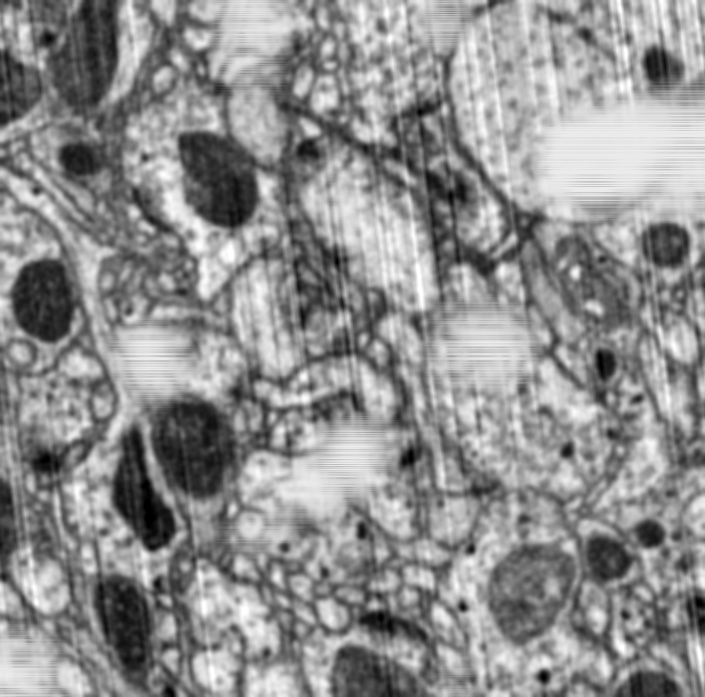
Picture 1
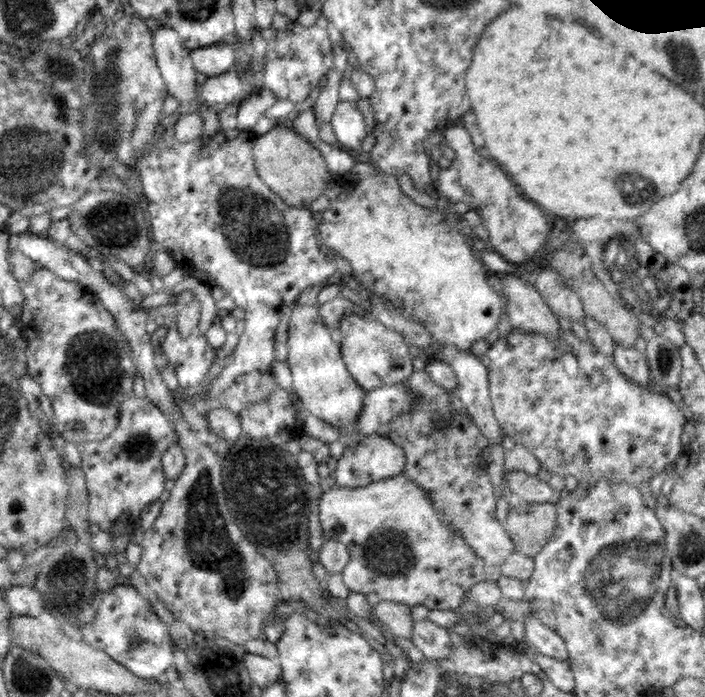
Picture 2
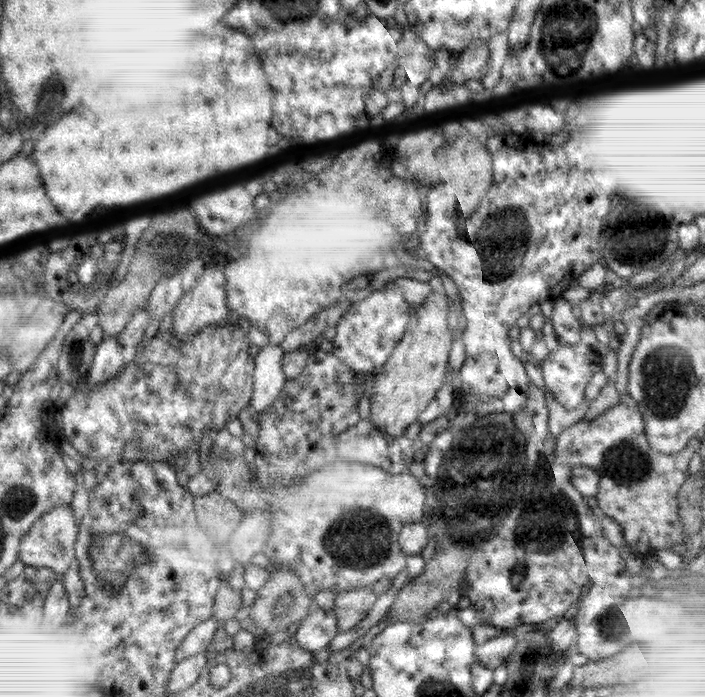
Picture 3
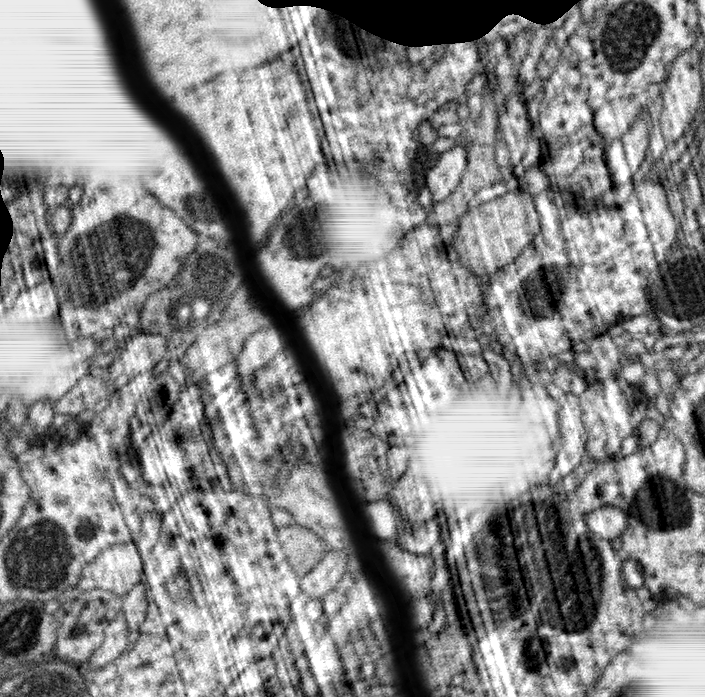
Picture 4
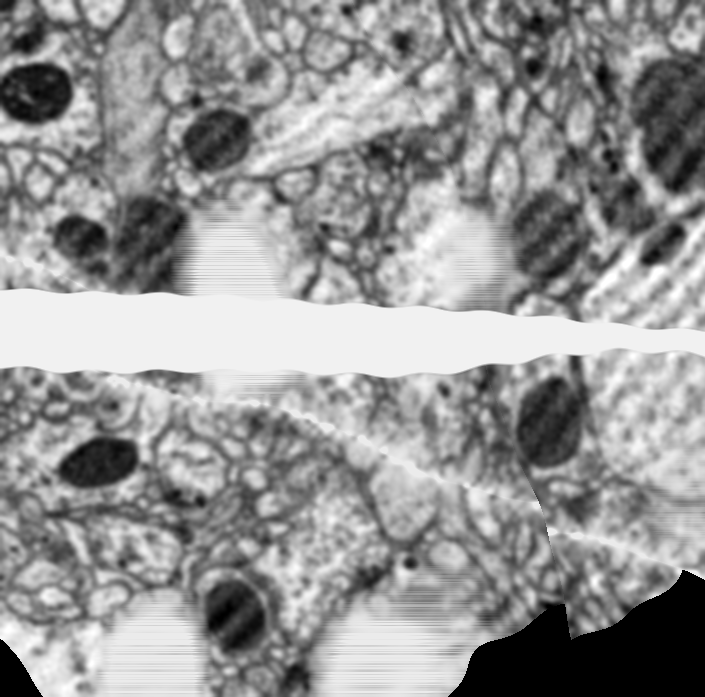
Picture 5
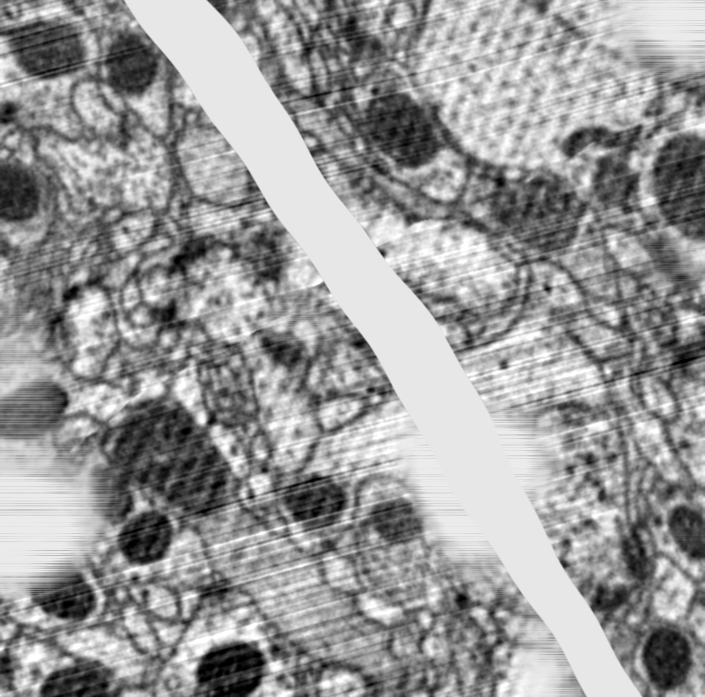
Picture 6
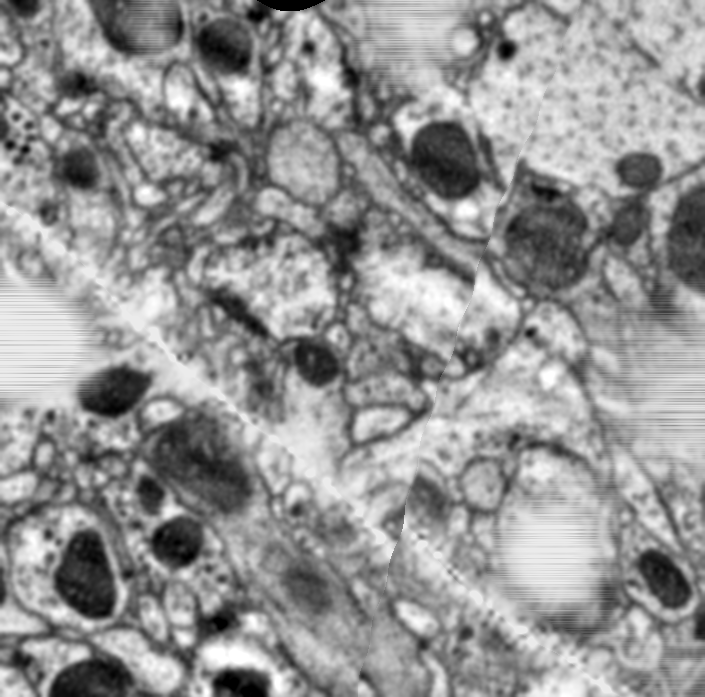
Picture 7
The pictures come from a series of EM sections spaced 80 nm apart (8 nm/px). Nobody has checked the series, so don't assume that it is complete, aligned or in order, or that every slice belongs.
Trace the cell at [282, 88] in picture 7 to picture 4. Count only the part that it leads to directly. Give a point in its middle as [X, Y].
[511, 131]

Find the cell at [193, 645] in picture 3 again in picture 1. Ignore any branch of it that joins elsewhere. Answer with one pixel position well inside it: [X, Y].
[447, 626]

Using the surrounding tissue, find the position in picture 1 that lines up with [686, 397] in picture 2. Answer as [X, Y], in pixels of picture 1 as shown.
[626, 412]

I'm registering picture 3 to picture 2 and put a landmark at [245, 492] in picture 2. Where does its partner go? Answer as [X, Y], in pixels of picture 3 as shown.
[504, 475]

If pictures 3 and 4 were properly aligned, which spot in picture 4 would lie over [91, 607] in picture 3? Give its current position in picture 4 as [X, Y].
[156, 633]

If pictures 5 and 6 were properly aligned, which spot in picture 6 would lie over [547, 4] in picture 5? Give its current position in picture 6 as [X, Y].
[689, 351]

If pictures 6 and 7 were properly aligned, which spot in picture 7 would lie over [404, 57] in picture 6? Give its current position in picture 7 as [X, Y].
[461, 84]

